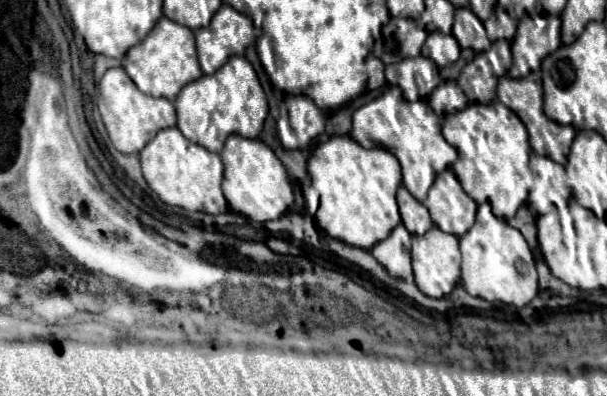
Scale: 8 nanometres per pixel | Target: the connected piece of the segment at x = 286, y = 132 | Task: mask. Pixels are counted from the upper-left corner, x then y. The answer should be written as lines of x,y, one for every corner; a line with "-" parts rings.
291,95
285,103
277,120
278,137
285,149
305,149
325,131
325,115
307,95

